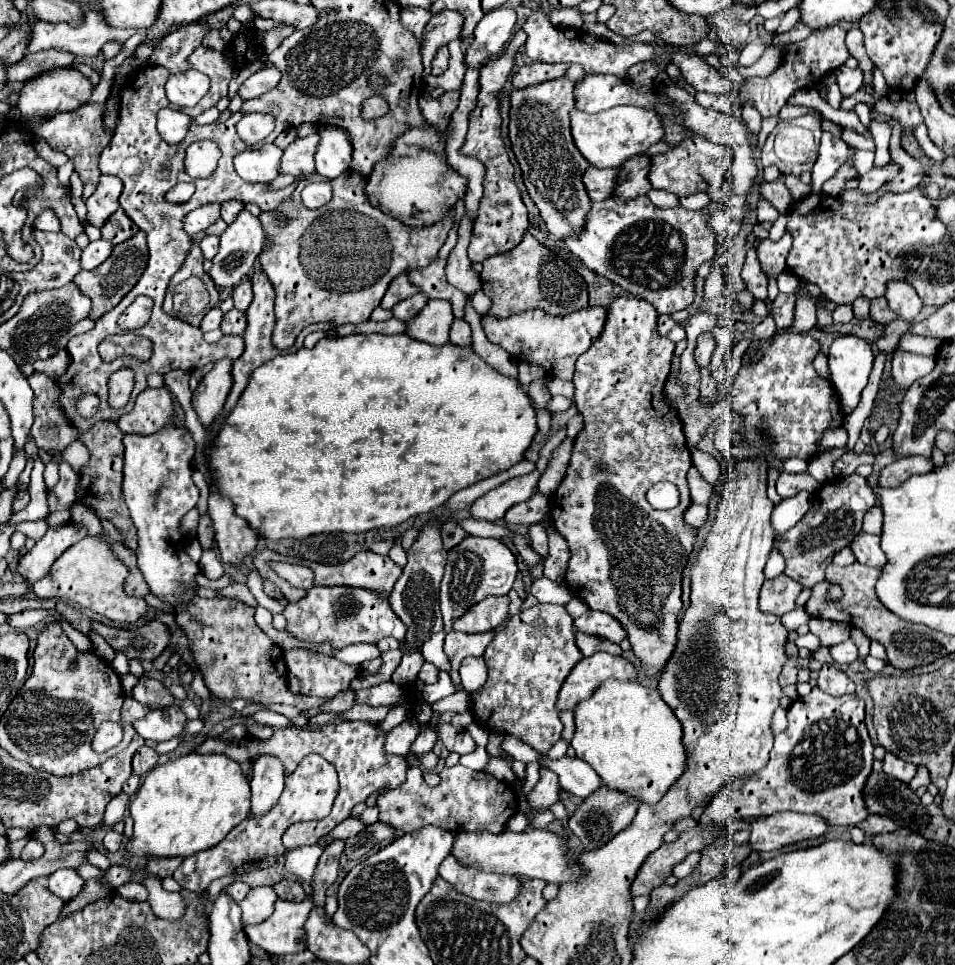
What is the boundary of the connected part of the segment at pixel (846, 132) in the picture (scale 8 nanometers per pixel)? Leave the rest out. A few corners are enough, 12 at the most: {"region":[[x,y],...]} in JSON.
{"region":[[841,129],[841,139],[855,147],[875,151],[871,137],[853,129]]}

